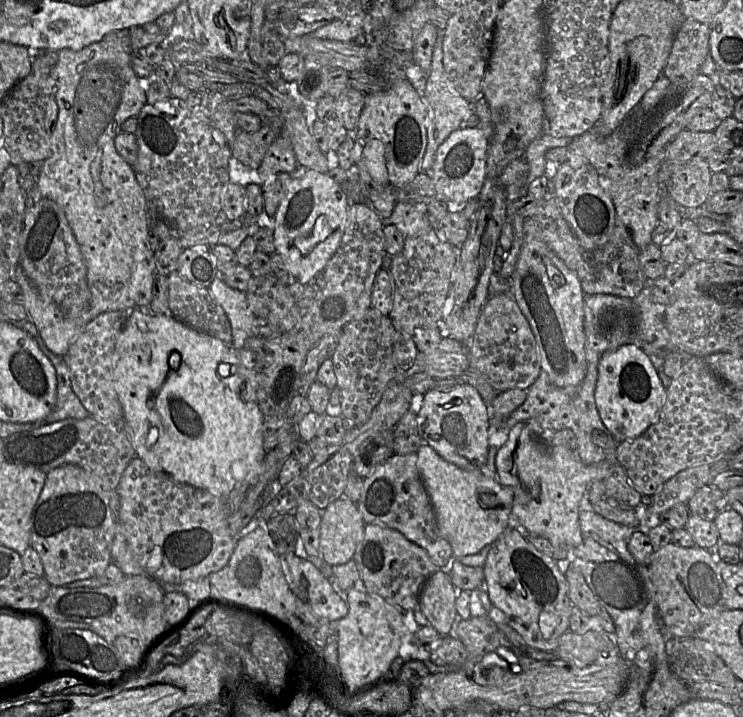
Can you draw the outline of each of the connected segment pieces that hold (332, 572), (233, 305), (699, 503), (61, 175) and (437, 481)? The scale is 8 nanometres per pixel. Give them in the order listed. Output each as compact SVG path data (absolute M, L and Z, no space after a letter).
M322 555L307 558L318 568L324 576L332 580L338 595L347 603L347 591L353 588L357 581L361 581L360 573L354 559L342 565L329 566Z
M221 276L216 277L207 289L230 321L232 347L240 349L247 339L254 336L255 315L250 310L246 293L229 287Z
M711 483L697 490L687 502L690 513L709 521L713 521L727 506L726 491Z
M122 29L114 31L106 35L102 40L95 42L81 50L74 51L70 49L63 49L58 51L58 61L50 72L50 76L56 81L56 102L58 105L58 117L53 133L51 136L51 155L41 163L41 171L39 179L36 183L42 198L47 198L55 201L64 211L69 225L74 233L76 241L82 253L86 270L87 270L87 284L90 291L90 304L86 312L82 312L78 318L68 318L62 310L47 296L43 296L33 283L26 276L21 263L19 262L14 268L14 278L19 284L23 293L23 306L28 313L28 318L37 327L41 338L43 339L47 348L55 355L65 357L70 345L76 336L84 329L84 327L96 316L108 311L126 311L130 312L133 308L146 308L148 311L149 305L152 301L153 282L156 275L156 266L154 260L154 252L150 249L149 236L151 235L151 215L152 211L148 205L143 191L139 186L135 177L134 169L129 165L116 151L114 140L115 137L122 131L123 123L130 117L137 117L147 103L146 87L143 81L135 74L131 66L131 56L133 49L130 42L130 29Z
M423 443L416 452L417 455L417 468L420 473L421 481L429 496L431 505L433 507L437 528L440 535L450 544L453 552L453 557L459 559L464 556L474 555L482 551L485 547L490 547L510 525L510 517L513 505L513 493L510 488L503 486L497 478L490 478L482 471L467 471L459 468L458 466L443 459L428 443Z

